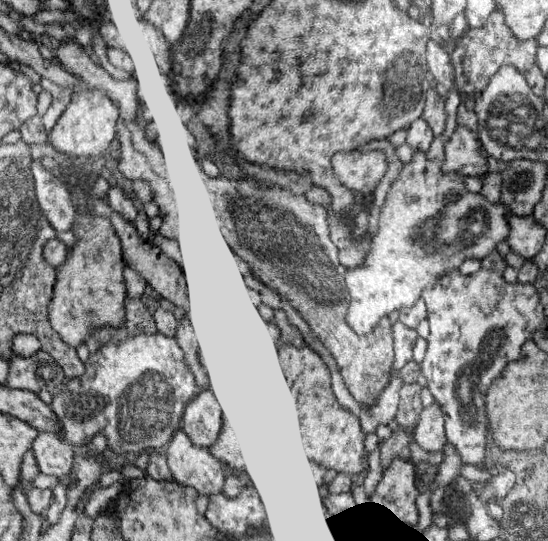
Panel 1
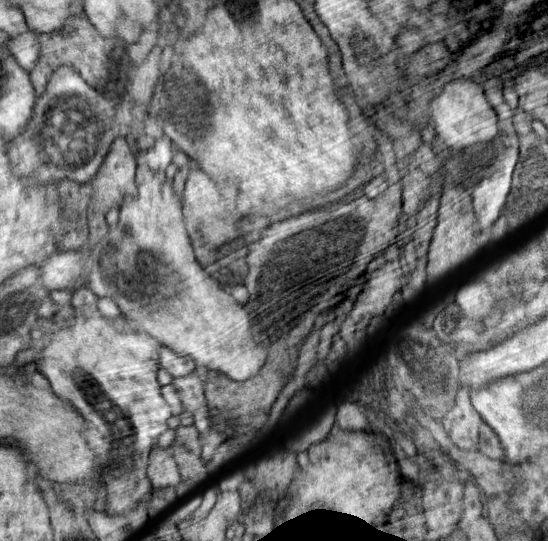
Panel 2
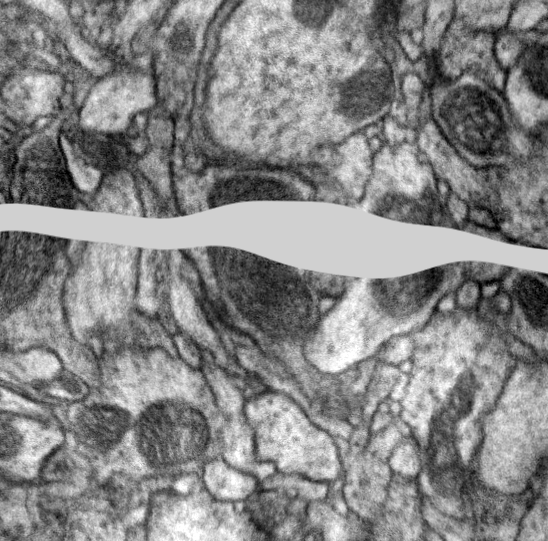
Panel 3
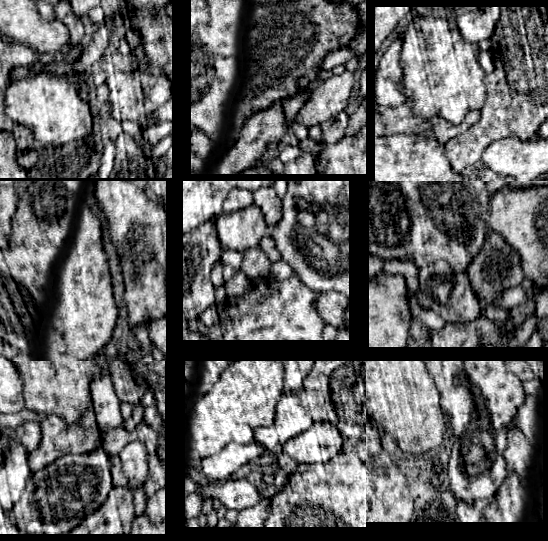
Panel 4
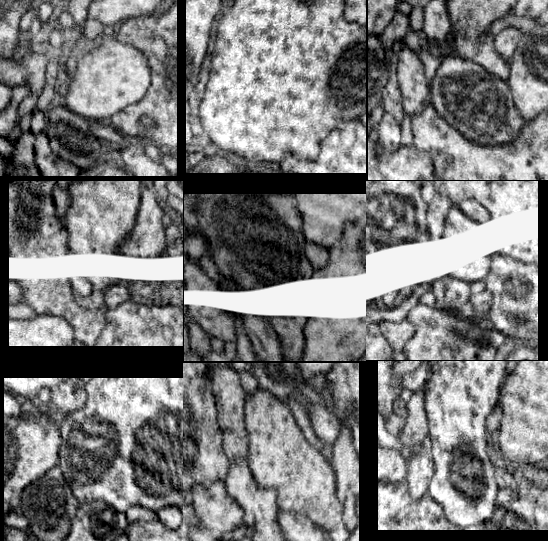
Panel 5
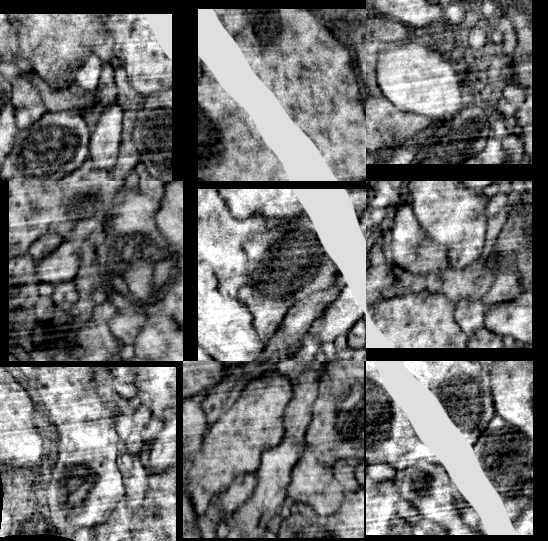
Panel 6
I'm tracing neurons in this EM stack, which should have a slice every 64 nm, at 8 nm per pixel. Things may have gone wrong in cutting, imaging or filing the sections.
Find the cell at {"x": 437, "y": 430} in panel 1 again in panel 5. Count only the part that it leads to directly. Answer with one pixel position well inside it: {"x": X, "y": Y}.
{"x": 421, "y": 466}

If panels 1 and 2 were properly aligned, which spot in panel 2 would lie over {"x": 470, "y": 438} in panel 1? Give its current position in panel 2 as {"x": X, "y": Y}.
{"x": 124, "y": 473}

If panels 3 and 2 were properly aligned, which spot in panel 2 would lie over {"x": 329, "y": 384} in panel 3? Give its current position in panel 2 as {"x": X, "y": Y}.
{"x": 246, "y": 393}

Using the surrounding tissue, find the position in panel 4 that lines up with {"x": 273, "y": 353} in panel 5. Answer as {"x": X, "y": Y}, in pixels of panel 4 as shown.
{"x": 256, "y": 130}

